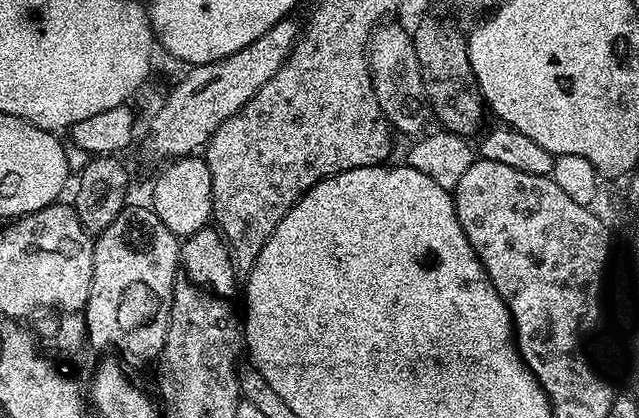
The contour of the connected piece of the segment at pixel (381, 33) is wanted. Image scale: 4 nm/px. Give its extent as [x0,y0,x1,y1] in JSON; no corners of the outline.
[368,22,433,138]

